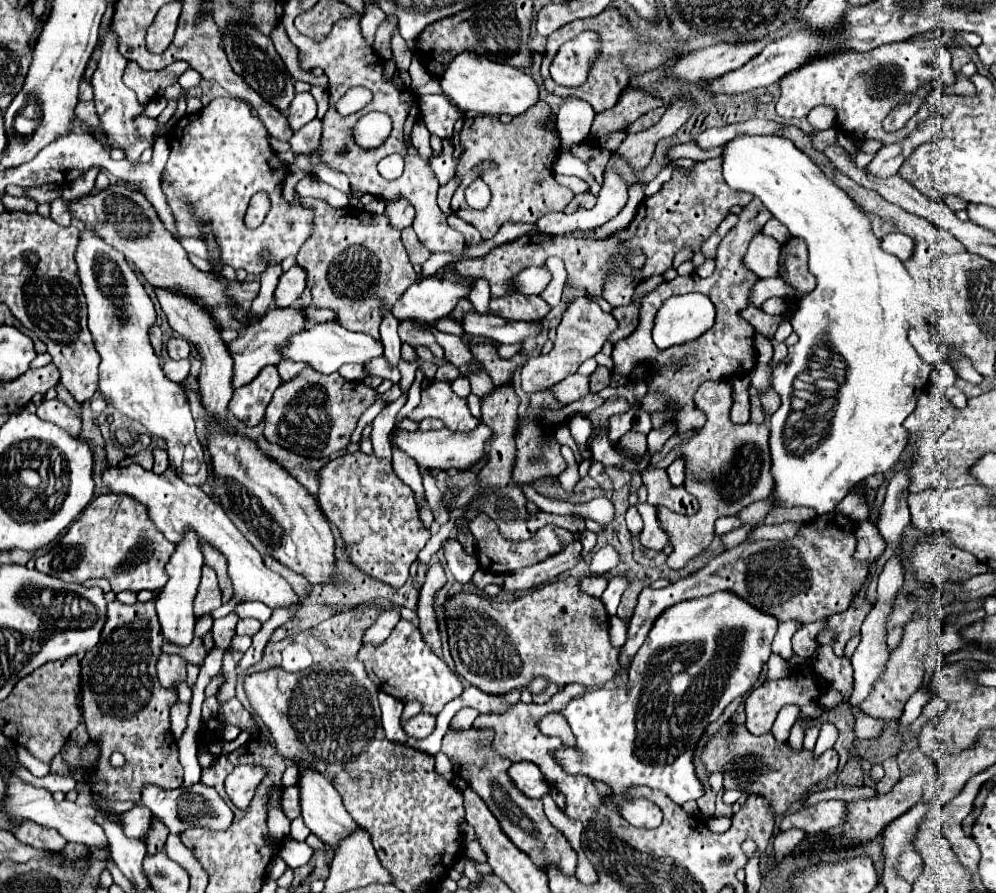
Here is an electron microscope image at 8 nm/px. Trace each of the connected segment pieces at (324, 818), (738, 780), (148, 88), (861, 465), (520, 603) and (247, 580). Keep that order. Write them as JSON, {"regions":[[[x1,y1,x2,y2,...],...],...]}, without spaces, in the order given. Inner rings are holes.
{"regions":[[[298,766,298,790,300,790,300,810,302,810,302,818,304,824,326,844,330,844,332,848,336,848,336,844,348,836,358,824,348,816,348,812,342,806,342,798,336,792,336,788,332,784,328,784,328,780,318,774,316,770,302,770]],[[724,722,722,728,710,736,700,760,706,764,708,776,718,770,724,772,724,790,744,788,744,796,766,798,776,818,784,816,794,802,800,802,818,782,836,774,838,768,838,752,834,748,816,758,814,750,794,750,788,742,778,742,772,732,754,736,740,722]],[[128,62,124,70,124,84,136,92,140,104,146,104,158,98,168,86,176,84,186,70,188,66,168,66,160,72,148,72,142,70,136,62]],[[740,134,736,136,734,140,726,142,722,146,722,174,724,174,724,180,726,184,732,188,732,190,742,190,742,192,750,192,754,194,756,198,762,200,762,204,772,212,772,216,776,216,788,230,792,236,798,236,802,238,806,244,808,244,808,254,810,254,810,260,808,260,808,268,810,272,818,278,818,284,816,288,808,294,808,298,804,298,798,306,800,310,792,316,792,326,794,326,794,332,800,336,798,344,794,344,792,348,788,348,788,356,784,362,780,362,776,368,774,368,774,388,776,392,780,394,782,398,782,404,780,408,772,414,770,418,770,454,772,454,772,478,774,478,774,490,770,494,770,498,774,500,774,506,776,508,796,508,796,506,806,506,806,508,814,508,816,512,824,512,824,514,830,514,836,510,838,502,850,492,852,486,856,486,858,482,862,482,864,478,872,476,872,474,878,474,878,472,886,472,890,470,896,460,900,458,900,454,904,452,906,444,908,444,908,432,904,430,902,422,904,418,916,408,916,402,918,402,918,396,924,392,924,386,926,382,930,380,930,372,932,372,932,366,926,364,918,352,914,350,914,346,908,342,906,338,906,332,908,332,908,320,906,320,906,300,908,300,908,286,910,286,910,274,906,272,904,264,880,250,880,242,878,238,872,234,872,228,870,228,870,220,864,212,860,212,856,208,856,204,852,202,852,198,842,190,838,188,832,180,828,180,822,170,804,154,800,152,792,140,784,138,784,136,768,136,768,134,760,134,760,136,748,136,748,134],[820,340,830,340,830,348,828,346,818,346]],[[578,578,554,580,514,602,490,602,490,598,478,592,458,592,446,602,446,622,456,672,488,694,506,694,522,688,536,674,546,676,558,686,578,682,586,688,604,686,604,682,614,678,620,648,614,648,608,640,608,612,600,598,592,598,578,588],[554,630,558,632,558,640,550,638],[554,644,562,644,562,650,556,650]],[[138,464,130,466,106,466,100,472,100,482,104,488,108,488,114,494,126,494,132,500,144,504,148,508,148,518,152,518,156,530,160,530,170,542,178,542,182,538,184,526,192,526,200,542,214,544,226,558,228,558,228,574,234,584,234,598,228,604,222,604,212,612,214,618,227,616,238,605,238,602,246,600,258,600,264,602,270,608,286,608,296,604,296,594,290,588,290,584,276,572,268,570,262,562,262,556,254,550,254,546,242,536,242,532,232,524,232,520,226,516,220,504,216,504,206,492,202,492,198,486,184,484,174,470,166,470,164,474,154,474,150,470,144,470]]]}

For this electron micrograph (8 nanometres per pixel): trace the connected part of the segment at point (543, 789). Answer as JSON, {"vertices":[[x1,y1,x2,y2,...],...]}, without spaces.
{"vertices":[[514,762,508,770,512,782,528,796,528,798,542,798,550,792,548,782,540,774,540,768,534,762]]}

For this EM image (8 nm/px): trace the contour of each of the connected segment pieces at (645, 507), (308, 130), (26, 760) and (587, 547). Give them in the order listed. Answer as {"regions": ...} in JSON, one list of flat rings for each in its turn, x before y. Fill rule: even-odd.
{"regions":[[[644,502,644,504,638,504,638,512,644,520,644,530,640,534,642,546,662,550,666,544,670,544,670,538,664,534,664,530,660,530,660,522,656,518,656,508,650,506,648,502]],[[314,118,306,126,302,126,294,136,292,136,292,152,310,152,314,154,318,144,320,144,320,134,322,134,322,122,320,118]],[[16,748,16,750,18,750,18,760,22,762,22,766,26,766,34,776,44,778,44,776,50,774,50,766,48,766,48,764,40,762,40,760,36,760,36,758,32,758,24,748]],[[586,530,586,532,580,536,580,542,582,542,582,552,580,552,578,560,584,560,584,558,590,554,590,550,596,546,596,534,590,532,590,530]]]}

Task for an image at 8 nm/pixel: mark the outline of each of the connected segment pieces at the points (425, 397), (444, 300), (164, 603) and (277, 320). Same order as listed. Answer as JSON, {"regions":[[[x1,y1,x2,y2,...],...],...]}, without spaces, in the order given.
{"regions":[[[438,380,422,390,422,402,408,414,408,418,416,422,424,418,438,418,444,422,446,428,460,432,474,430,480,424,480,420,470,414,466,398,456,396,450,384]],[[430,276,414,282,394,304,392,314,396,314,400,322,408,318,420,324,436,324,440,318,448,316,454,310,456,302,464,296,468,296,466,284]],[[184,530,184,538,176,544,176,548,166,564,168,582,156,598,156,612,158,612,164,640,174,646,180,646,180,648,188,646,194,638,194,626,196,626,194,596,196,596,198,584,200,584,202,566,204,566,204,556,200,552,200,542,196,542,196,534,192,534,192,530]],[[276,308,276,310,268,310,264,318,256,320,254,324,250,324,244,334,232,342,228,342,228,348,232,352,234,358,234,388,248,384,252,378,256,378,256,374,268,366,268,364,280,364,280,346,284,346,284,342,288,342,288,338,292,338,292,334,296,334,296,330,304,330,304,314,300,308]]]}

